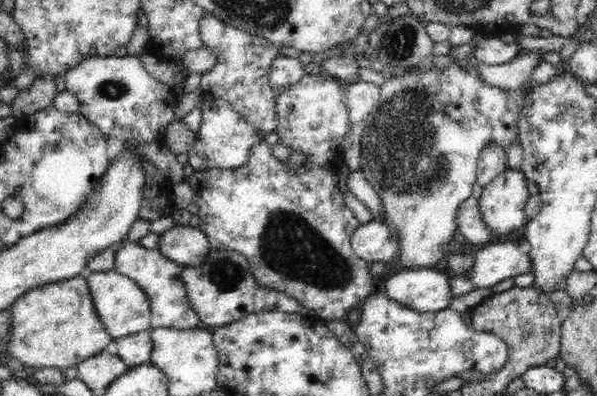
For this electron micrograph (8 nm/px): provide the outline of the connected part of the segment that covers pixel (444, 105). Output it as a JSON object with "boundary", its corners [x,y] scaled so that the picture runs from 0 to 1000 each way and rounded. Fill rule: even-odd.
{"boundary":[[[712,164],[690,172],[687,182],[677,189],[645,199],[637,217],[637,260],[631,265],[631,278],[613,301],[613,323],[605,346],[603,429],[611,442],[615,462],[626,472],[638,513],[645,513],[645,538],[648,538],[648,548],[658,558],[658,568],[668,583],[668,664],[665,664],[665,679],[678,679],[678,684],[695,679],[722,682],[722,674],[729,674],[742,654],[739,624],[745,614],[752,614],[759,604],[759,593],[769,583],[765,581],[765,543],[771,538],[772,513],[779,513],[782,500],[791,492],[806,381],[822,361],[838,366],[848,379],[859,356],[866,356],[869,343],[868,293],[873,285],[879,245],[876,222],[839,227],[812,210],[802,192],[796,192],[796,187],[789,187],[789,182],[782,182],[782,177],[776,177],[765,164],[755,164],[744,174]]]}

